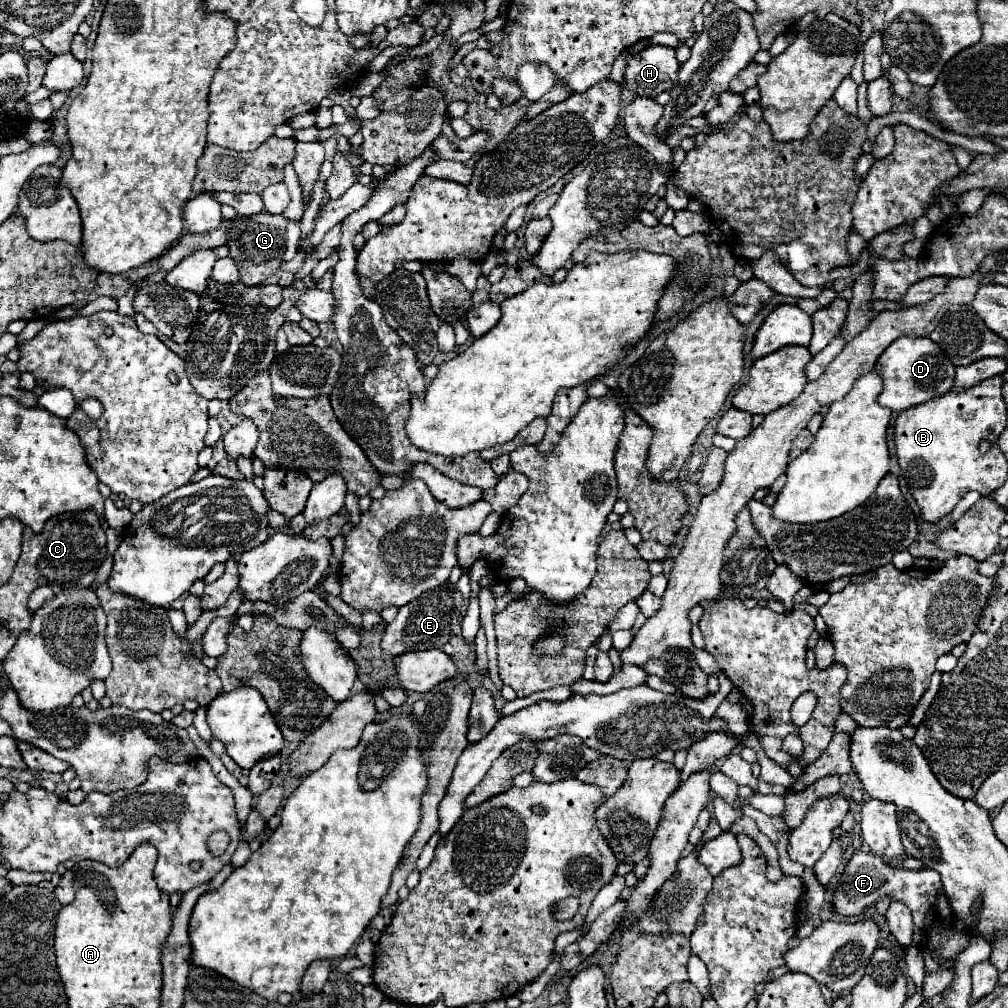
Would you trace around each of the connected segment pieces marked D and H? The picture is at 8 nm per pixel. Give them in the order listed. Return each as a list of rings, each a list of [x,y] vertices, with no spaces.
[[[897,338],[887,346],[887,350],[877,360],[877,372],[883,378],[883,392],[879,394],[879,404],[903,412],[911,406],[923,404],[931,398],[947,394],[953,386],[955,366],[941,352],[941,348],[931,338]]]
[[[647,46],[643,52],[629,56],[625,68],[625,84],[637,96],[655,98],[677,84],[679,62],[673,48]]]

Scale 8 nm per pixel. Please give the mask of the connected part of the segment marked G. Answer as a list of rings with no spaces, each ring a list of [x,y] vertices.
[[[259,212],[253,216],[235,216],[233,230],[229,230],[229,256],[237,262],[241,282],[245,286],[257,286],[265,282],[283,262],[285,254],[285,224],[283,216],[275,216],[269,212]]]

